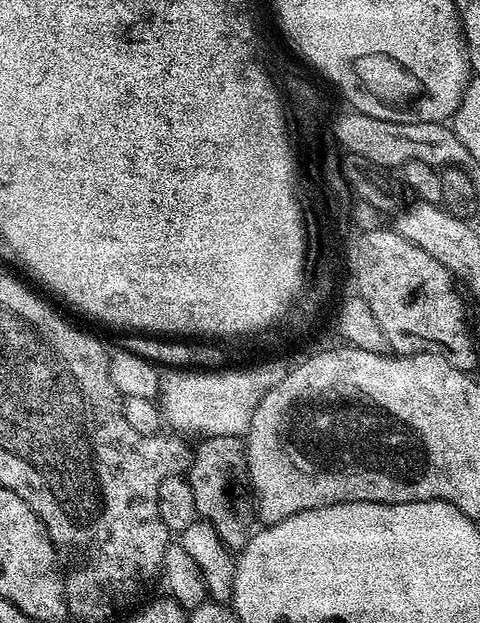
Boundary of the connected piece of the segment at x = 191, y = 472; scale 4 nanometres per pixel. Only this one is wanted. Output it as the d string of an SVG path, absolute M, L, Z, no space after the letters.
M206 436L199 442L201 444L195 445L192 453L192 465L188 467L186 473L190 489L194 494L194 506L197 507L198 517L216 528L216 533L224 540L228 549L245 548L248 544L248 536L244 534L236 536L240 532L240 523L248 524L251 520L257 519L254 497L250 491L248 479L248 454L245 441L239 436Z

